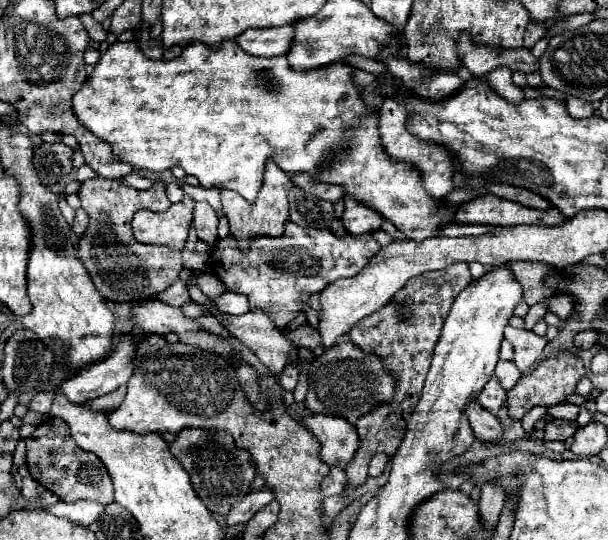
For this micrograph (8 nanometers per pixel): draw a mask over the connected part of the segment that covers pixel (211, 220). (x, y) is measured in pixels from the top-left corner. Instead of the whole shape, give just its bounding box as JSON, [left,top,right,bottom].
[194,203,218,247]

